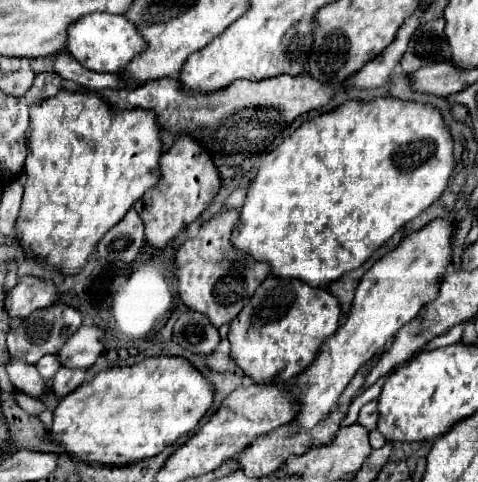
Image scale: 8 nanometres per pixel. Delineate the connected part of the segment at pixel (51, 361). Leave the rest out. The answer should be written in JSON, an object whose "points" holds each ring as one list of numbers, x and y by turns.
{"points":[[49,354,37,362,37,368,39,368,39,374,49,382,53,380,55,372,61,368,61,360,57,360,57,354]]}

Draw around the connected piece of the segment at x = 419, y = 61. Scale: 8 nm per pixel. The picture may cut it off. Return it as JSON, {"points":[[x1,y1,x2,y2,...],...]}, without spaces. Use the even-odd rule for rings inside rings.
{"points":[[435,18,421,24,409,40,409,48,401,58,405,74,413,74,417,68,451,60,451,48,445,36,445,20]]}

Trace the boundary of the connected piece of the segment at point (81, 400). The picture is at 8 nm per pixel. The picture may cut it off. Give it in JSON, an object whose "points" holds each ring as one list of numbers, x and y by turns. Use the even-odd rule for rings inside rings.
{"points":[[151,356,133,366,113,366,99,372,93,380,81,384,75,392,59,400,53,412,53,428,49,438,71,452,75,460,101,466,125,466,163,452,181,436,193,432,199,420,213,406,213,384,187,358,181,356]]}

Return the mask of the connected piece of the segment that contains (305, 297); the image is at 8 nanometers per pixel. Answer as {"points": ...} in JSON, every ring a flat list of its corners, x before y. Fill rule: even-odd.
{"points":[[269,276,251,296,241,314,233,320,229,330,231,342,231,358,235,358,237,366,251,376,255,382,289,382,297,374,301,374,309,364,319,356,323,342,337,332,341,326,341,304,327,288,313,288,297,278,279,278]]}

